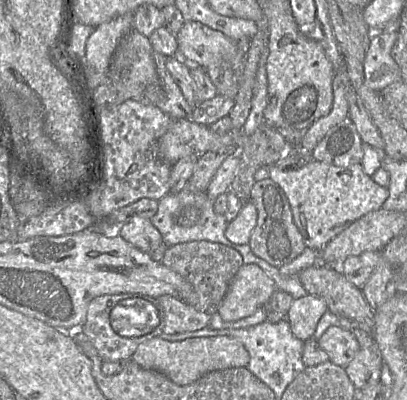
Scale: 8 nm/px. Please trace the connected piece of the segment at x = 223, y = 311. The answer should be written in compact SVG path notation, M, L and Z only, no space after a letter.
M244 263L233 277L217 312L226 322L246 318L266 305L275 289L274 280L258 265Z

